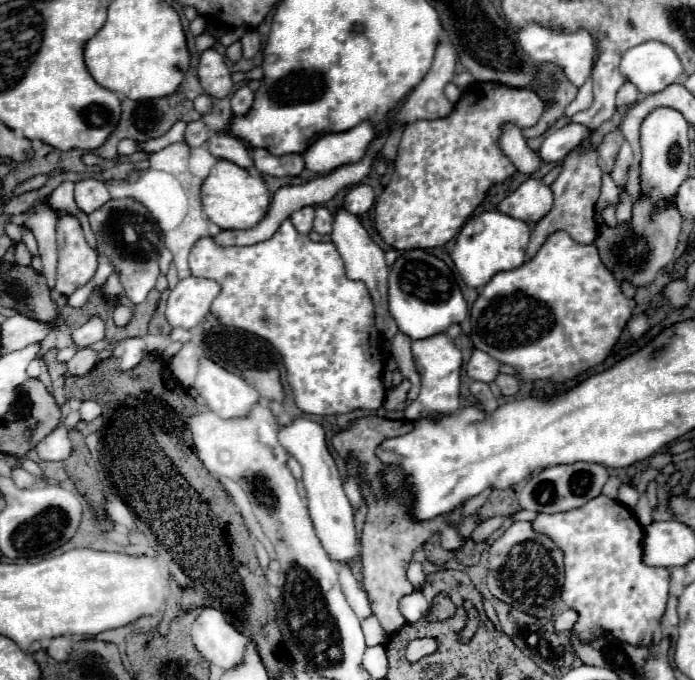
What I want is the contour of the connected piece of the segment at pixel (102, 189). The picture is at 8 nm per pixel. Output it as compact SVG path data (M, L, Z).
M89 178L89 180L81 180L75 184L75 202L79 210L85 214L91 214L99 206L103 206L109 198L111 198L109 190L101 180Z

